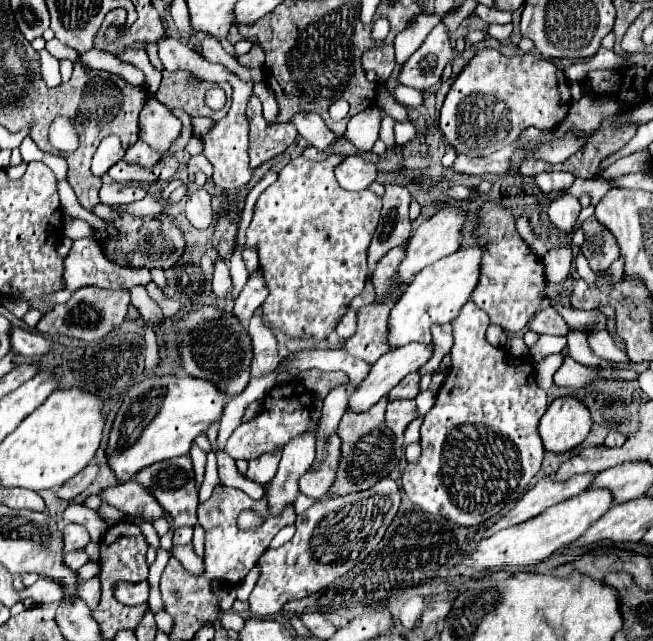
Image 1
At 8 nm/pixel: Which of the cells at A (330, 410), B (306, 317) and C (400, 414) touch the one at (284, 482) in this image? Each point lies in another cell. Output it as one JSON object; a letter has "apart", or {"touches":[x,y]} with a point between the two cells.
{"A":{"touches":[315,454]},"B":"apart","C":"apart"}

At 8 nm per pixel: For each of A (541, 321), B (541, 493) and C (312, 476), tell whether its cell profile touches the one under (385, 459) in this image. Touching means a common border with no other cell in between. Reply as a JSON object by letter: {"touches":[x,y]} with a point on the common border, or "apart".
{"A":"apart","B":"apart","C":{"touches":[336,466]}}

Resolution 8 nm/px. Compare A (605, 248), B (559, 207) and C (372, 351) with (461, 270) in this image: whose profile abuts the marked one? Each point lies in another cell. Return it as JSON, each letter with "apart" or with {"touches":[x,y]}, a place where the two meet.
{"A":"apart","B":"apart","C":{"touches":[387,317]}}

